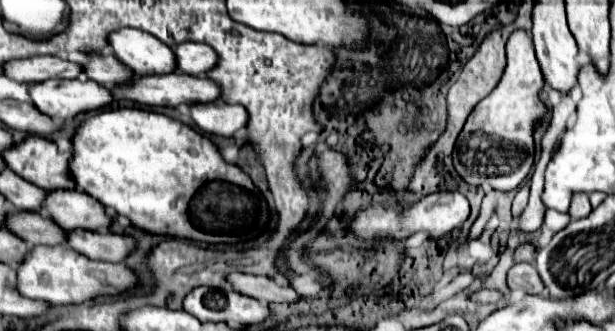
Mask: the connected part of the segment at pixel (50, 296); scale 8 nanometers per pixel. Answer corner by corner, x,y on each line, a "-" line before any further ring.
36,245
16,267
16,289
28,299
38,299
50,305
76,305
98,295
114,295
134,283
132,271
124,263
92,261
70,247

